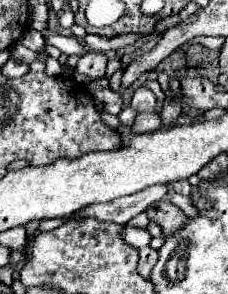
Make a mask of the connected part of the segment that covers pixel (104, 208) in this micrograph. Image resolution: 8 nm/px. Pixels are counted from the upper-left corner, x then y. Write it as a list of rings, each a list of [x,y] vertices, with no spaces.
[[[150,186],[140,190],[138,194],[130,194],[130,198],[116,198],[114,202],[106,202],[102,206],[86,206],[86,210],[78,210],[80,218],[98,218],[104,222],[126,224],[130,218],[144,212],[144,208],[152,202],[158,202],[166,196],[166,186]]]

